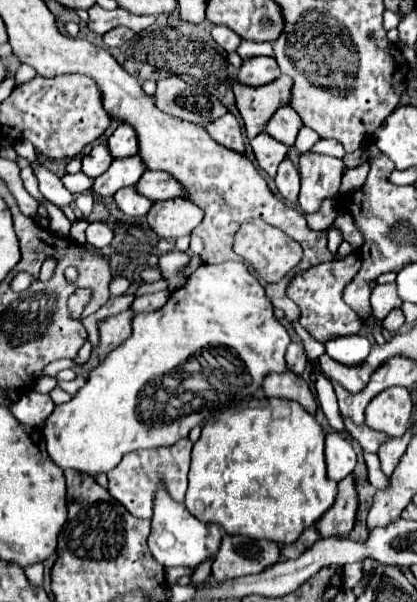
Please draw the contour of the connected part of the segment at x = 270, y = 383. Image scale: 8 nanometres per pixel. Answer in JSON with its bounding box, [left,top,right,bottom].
[263,372,317,414]

